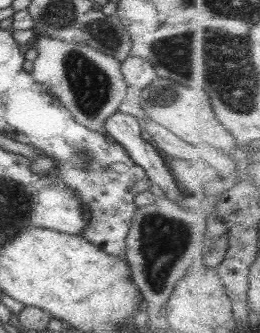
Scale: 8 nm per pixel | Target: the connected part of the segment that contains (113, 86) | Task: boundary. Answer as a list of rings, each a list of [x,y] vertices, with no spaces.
[[[43,34],[36,36],[34,46],[37,48],[37,58],[34,60],[31,76],[35,82],[42,84],[49,94],[57,98],[73,114],[75,122],[89,130],[105,131],[105,120],[117,112],[129,93],[128,84],[121,72],[121,61],[91,46],[76,46],[73,42]]]

